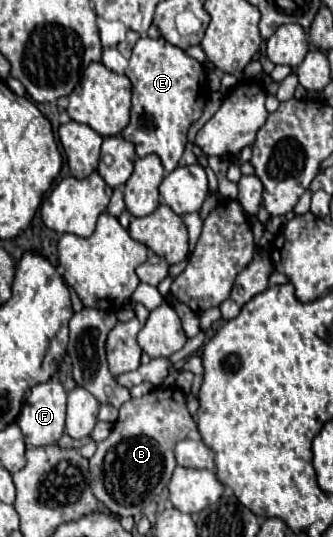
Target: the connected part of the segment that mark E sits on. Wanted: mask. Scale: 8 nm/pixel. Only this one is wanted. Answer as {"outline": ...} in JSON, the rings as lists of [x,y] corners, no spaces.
{"outline":[[[143,36],[133,46],[125,76],[133,84],[133,108],[131,122],[121,132],[121,136],[135,144],[137,156],[143,158],[155,152],[161,158],[165,170],[173,172],[183,156],[187,130],[195,120],[201,118],[209,96],[203,64],[161,36],[157,40]]]}

